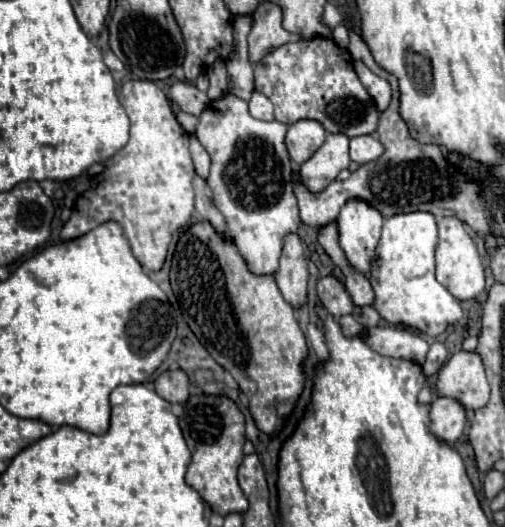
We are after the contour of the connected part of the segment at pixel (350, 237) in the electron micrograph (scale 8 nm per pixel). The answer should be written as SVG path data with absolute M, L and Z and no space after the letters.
M347 200L339 212L339 244L345 250L353 268L369 276L371 262L375 256L375 246L381 236L383 214L371 208L367 200Z

